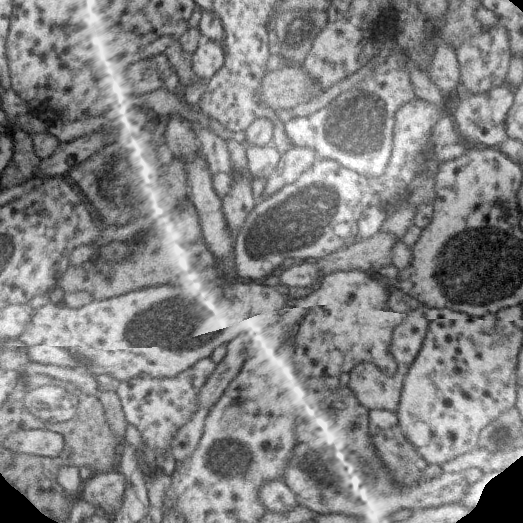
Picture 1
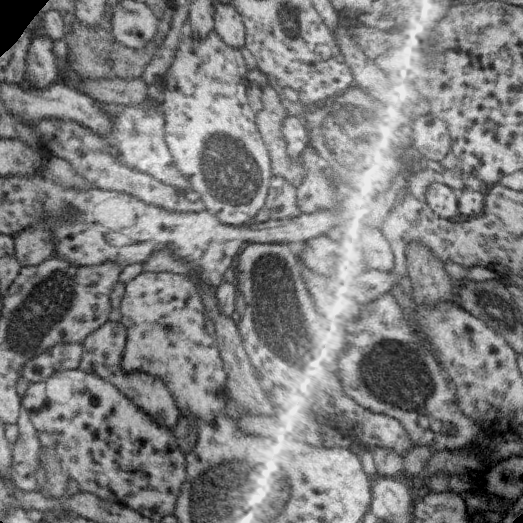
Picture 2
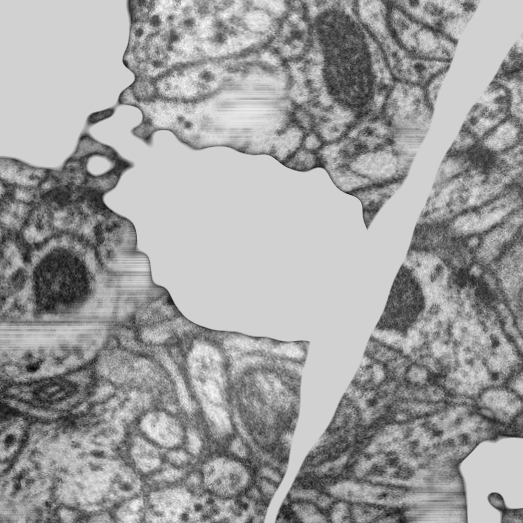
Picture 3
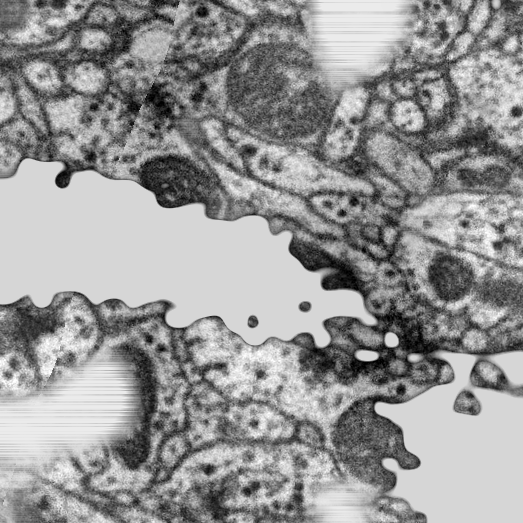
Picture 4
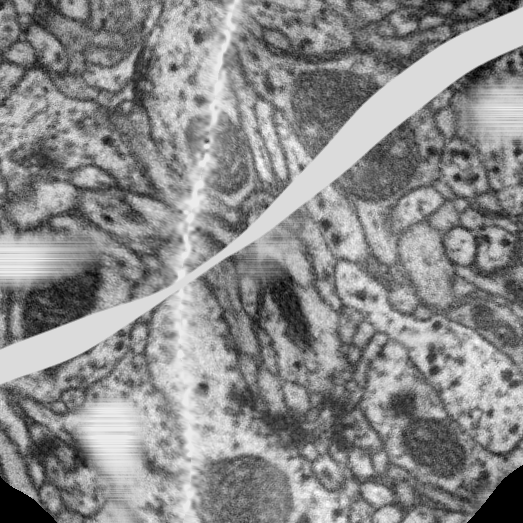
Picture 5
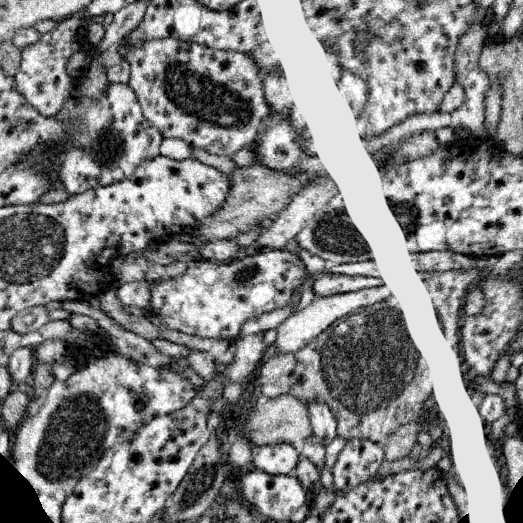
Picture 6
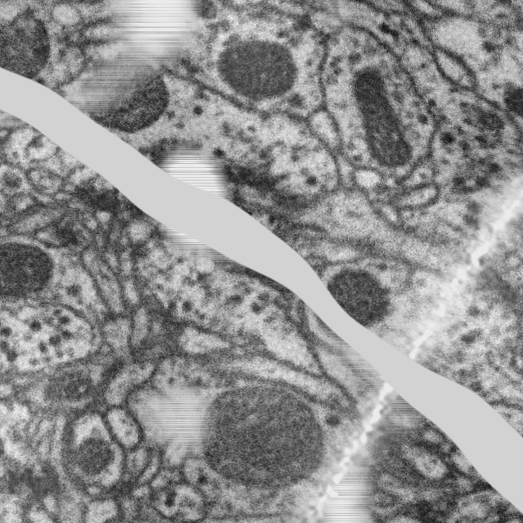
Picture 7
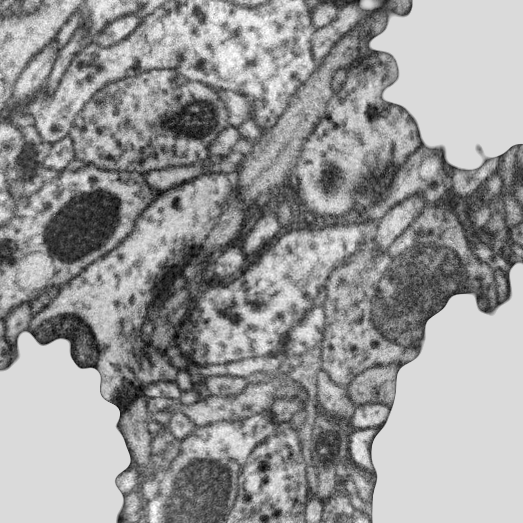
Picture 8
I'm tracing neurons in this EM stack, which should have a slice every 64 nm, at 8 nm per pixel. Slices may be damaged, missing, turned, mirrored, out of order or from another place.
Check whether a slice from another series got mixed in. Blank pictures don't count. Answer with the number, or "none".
none

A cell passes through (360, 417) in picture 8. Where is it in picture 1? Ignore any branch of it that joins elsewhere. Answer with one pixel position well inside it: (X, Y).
(208, 58)

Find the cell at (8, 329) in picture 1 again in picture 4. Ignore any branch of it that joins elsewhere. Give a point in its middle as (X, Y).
(88, 78)

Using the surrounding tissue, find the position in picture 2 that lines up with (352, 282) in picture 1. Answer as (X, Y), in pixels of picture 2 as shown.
(209, 364)

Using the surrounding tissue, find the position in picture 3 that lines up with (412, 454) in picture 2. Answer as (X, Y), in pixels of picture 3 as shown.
(2, 242)

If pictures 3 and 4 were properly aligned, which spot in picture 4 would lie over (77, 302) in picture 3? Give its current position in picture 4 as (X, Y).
(438, 256)

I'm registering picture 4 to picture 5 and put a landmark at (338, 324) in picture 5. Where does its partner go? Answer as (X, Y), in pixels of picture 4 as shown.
(350, 241)

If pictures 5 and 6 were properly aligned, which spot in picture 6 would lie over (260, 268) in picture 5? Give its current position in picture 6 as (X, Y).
(247, 257)

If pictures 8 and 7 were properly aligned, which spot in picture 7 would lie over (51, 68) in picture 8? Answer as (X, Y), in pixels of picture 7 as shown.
(402, 0)

